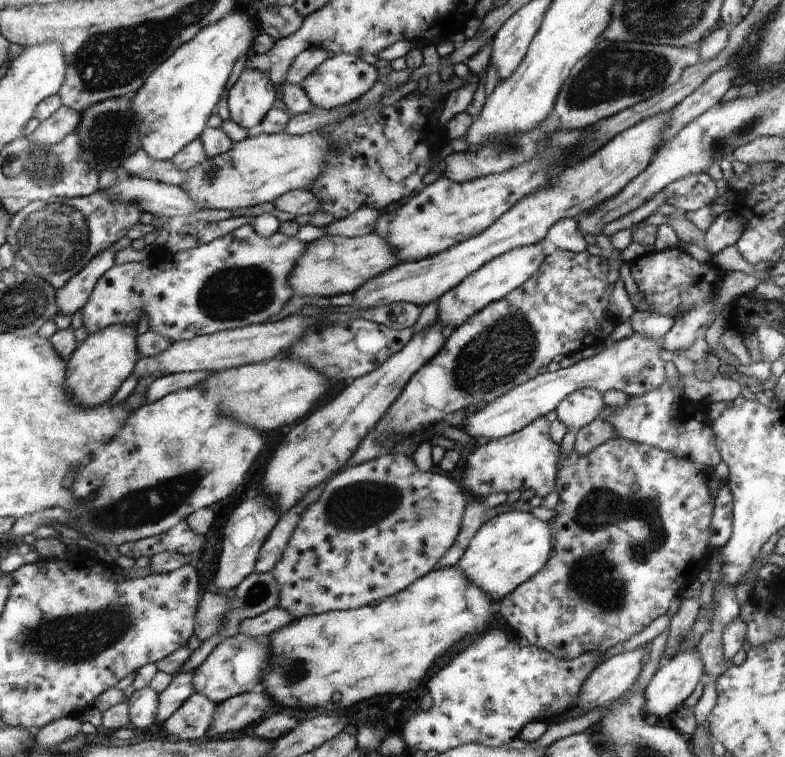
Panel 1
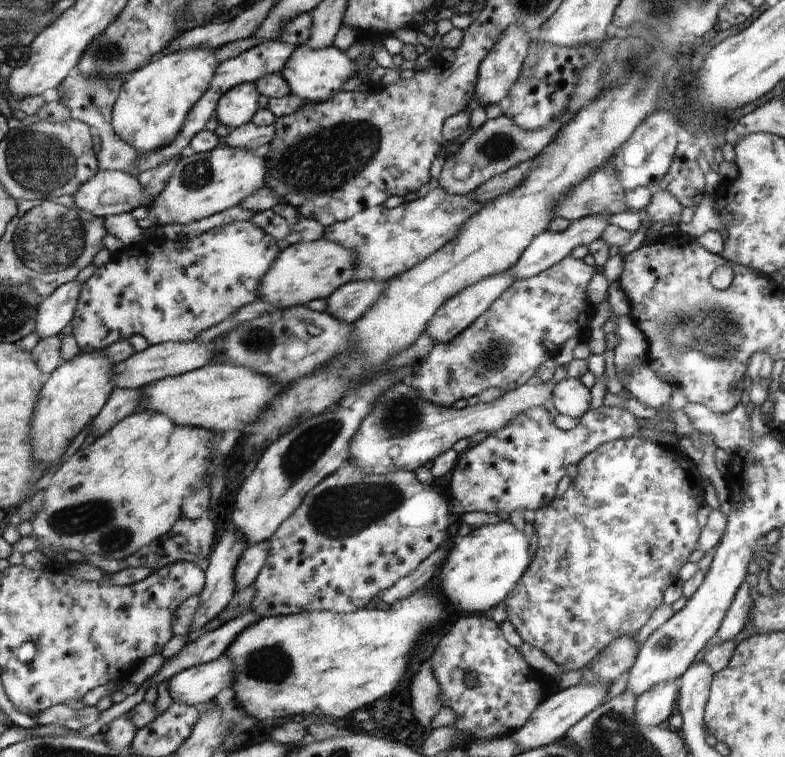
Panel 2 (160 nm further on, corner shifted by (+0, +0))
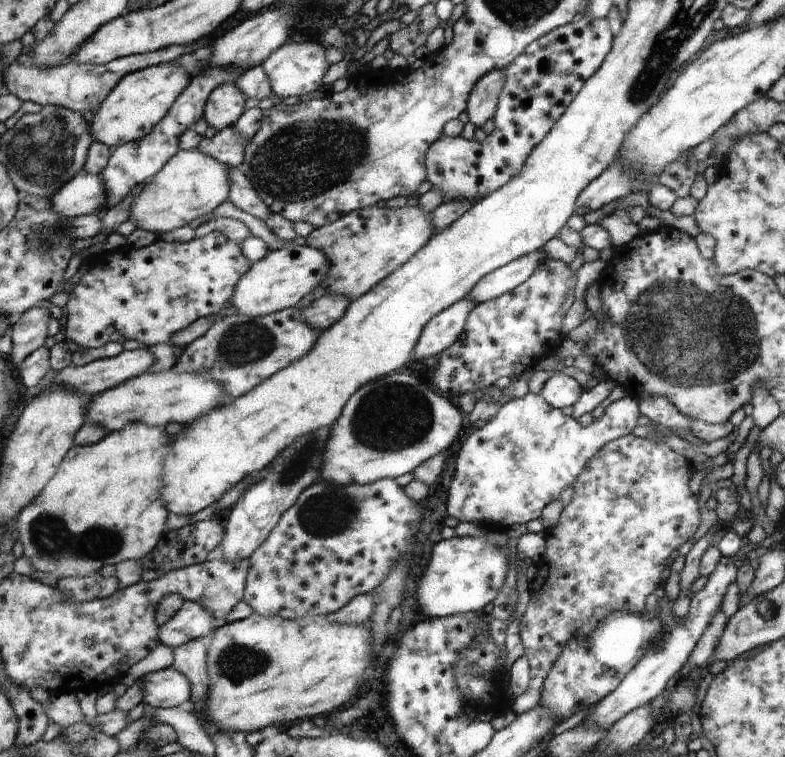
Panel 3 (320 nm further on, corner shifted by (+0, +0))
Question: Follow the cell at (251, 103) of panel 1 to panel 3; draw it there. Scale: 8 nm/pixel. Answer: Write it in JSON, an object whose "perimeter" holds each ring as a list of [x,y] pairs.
{"perimeter":[[[234,82],[222,83],[206,99],[203,119],[216,130],[232,127],[242,116],[246,99]]]}

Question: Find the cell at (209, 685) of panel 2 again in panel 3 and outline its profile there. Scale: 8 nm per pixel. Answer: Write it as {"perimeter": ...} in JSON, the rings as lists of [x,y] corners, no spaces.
{"perimeter":[[[173,666],[141,676],[139,681],[143,690],[143,703],[154,708],[180,706],[191,698],[188,679]]]}

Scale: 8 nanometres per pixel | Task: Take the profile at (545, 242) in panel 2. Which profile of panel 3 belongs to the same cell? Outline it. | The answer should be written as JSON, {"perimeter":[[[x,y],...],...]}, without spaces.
{"perimeter":[[[542,249],[521,256],[511,263],[505,264],[496,271],[492,271],[486,278],[479,280],[478,284],[465,298],[478,306],[480,303],[498,298],[506,292],[514,290],[522,284],[542,262],[546,254]]]}

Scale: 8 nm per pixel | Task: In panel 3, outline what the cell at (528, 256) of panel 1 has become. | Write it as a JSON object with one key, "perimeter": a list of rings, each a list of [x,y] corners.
{"perimeter":[[[466,298],[451,304],[446,310],[439,312],[422,330],[422,335],[413,354],[420,361],[424,358],[439,356],[451,347],[466,327],[468,316],[476,308]]]}

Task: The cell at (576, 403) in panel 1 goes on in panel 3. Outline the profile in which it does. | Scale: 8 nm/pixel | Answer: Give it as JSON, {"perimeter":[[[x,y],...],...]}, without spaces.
{"perimeter":[[[556,371],[544,382],[540,394],[554,408],[562,410],[572,406],[581,395],[582,386],[564,373]]]}

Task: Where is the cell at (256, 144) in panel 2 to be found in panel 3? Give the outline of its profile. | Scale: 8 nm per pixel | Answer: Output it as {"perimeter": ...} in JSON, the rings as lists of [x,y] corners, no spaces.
{"perimeter":[[[226,127],[219,130],[213,138],[204,136],[195,149],[209,157],[214,157],[225,165],[238,167],[243,161],[247,142],[237,135],[232,127]]]}

